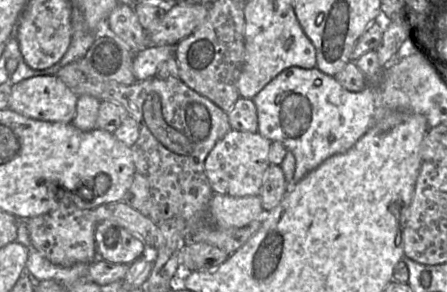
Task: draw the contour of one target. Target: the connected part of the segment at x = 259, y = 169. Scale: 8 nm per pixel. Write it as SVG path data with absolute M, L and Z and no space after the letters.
M231 128L205 160L205 174L213 192L233 197L259 196L265 173L270 166L271 143L258 132L250 133Z

